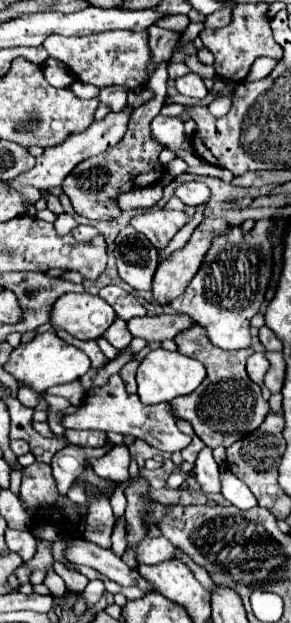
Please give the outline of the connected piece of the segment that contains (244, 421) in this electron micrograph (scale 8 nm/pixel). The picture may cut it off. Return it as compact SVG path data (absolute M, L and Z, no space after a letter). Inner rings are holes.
M192 325L180 331L174 337L178 351L182 355L198 359L206 367L206 379L184 397L176 397L174 415L178 419L186 419L192 423L194 433L204 441L208 447L230 447L234 441L246 437L254 429L262 425L268 415L268 401L264 401L260 393L260 385L250 381L246 375L246 357L252 355L252 349L238 349L238 351L224 351L210 343L206 331L200 325Z

